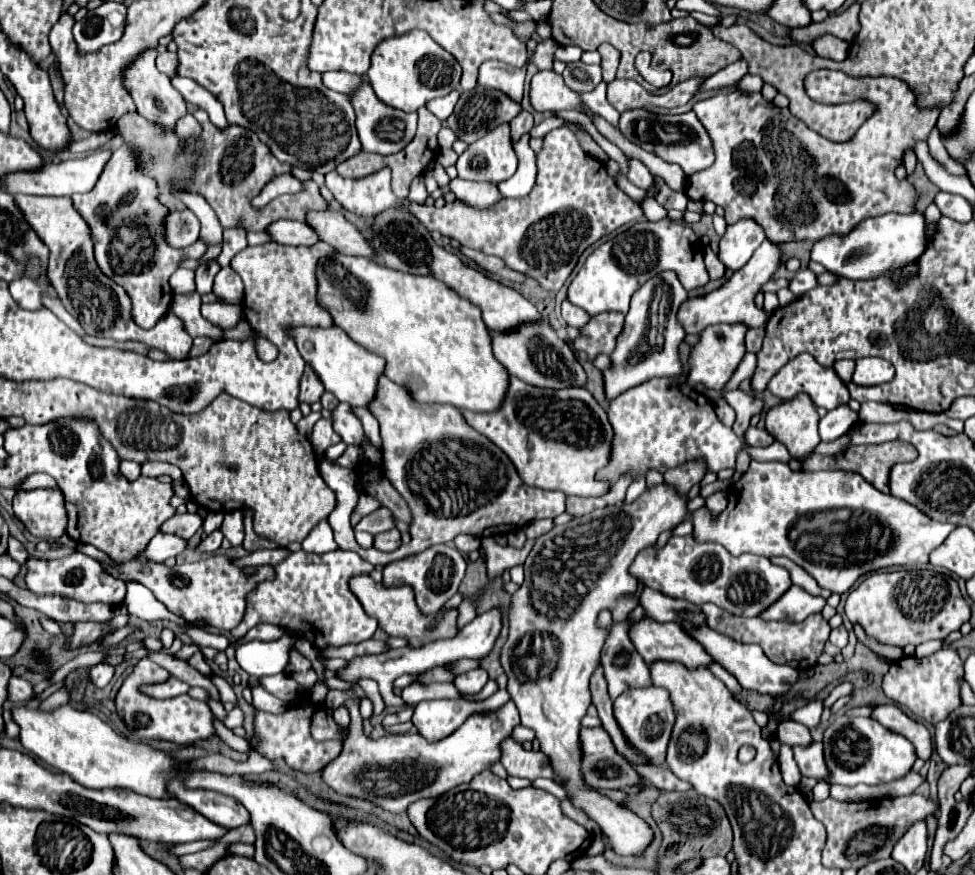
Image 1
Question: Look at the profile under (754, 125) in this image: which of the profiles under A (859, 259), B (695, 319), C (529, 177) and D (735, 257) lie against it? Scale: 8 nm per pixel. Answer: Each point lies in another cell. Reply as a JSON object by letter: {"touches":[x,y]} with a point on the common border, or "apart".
{"A":{"touches":[862,221]},"B":{"touches":[771,242]},"C":"apart","D":{"touches":[753,221]}}

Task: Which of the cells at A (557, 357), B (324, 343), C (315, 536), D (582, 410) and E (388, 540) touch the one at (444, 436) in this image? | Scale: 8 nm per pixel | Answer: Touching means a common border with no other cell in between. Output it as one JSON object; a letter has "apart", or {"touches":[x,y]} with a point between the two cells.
{"A":"apart","B":{"touches":[375,390]},"C":{"touches":[332,533]},"D":{"touches":[509,458]},"E":{"touches":[386,551]}}

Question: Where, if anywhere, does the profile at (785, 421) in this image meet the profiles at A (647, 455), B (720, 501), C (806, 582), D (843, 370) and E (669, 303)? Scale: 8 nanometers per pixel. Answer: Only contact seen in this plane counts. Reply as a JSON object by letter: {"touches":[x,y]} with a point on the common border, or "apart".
{"A":{"touches":[785,447]},"B":"apart","C":"apart","D":"apart","E":"apart"}

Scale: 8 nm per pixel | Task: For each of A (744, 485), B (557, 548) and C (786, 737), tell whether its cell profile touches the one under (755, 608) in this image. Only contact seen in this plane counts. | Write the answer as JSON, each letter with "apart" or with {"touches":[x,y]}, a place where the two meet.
{"A":{"touches":[728,549]},"B":{"touches":[633,562]},"C":"apart"}

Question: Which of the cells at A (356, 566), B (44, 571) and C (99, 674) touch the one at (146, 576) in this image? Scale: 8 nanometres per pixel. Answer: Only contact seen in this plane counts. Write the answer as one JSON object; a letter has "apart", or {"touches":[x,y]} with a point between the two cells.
{"A":{"touches":[245,606]},"B":{"touches":[111,575]},"C":"apart"}

